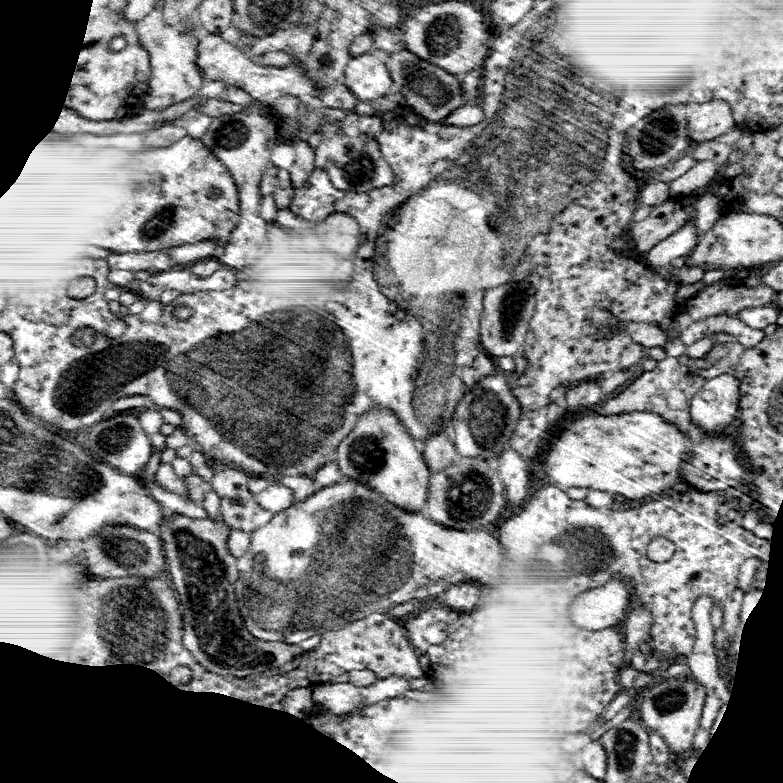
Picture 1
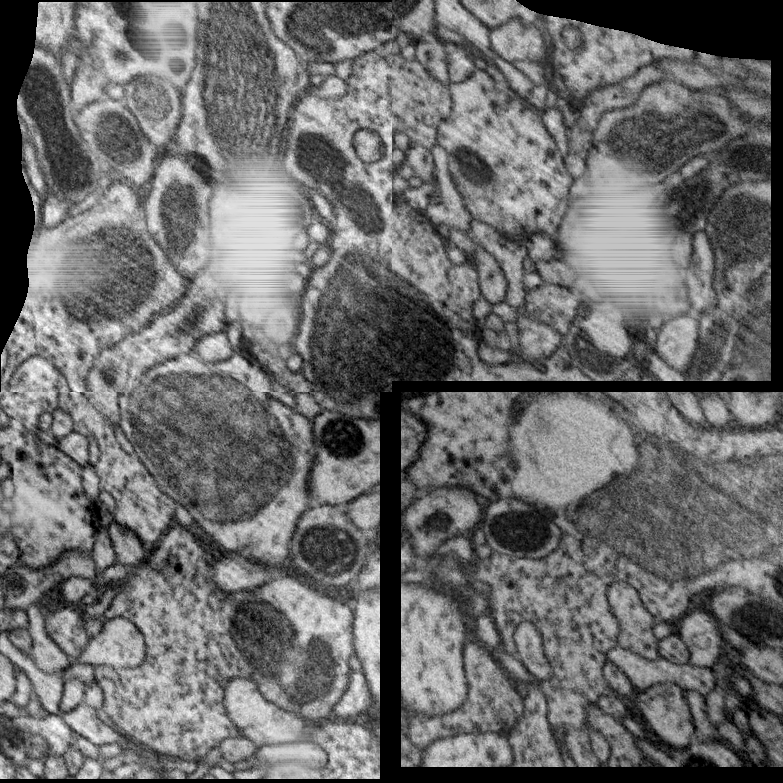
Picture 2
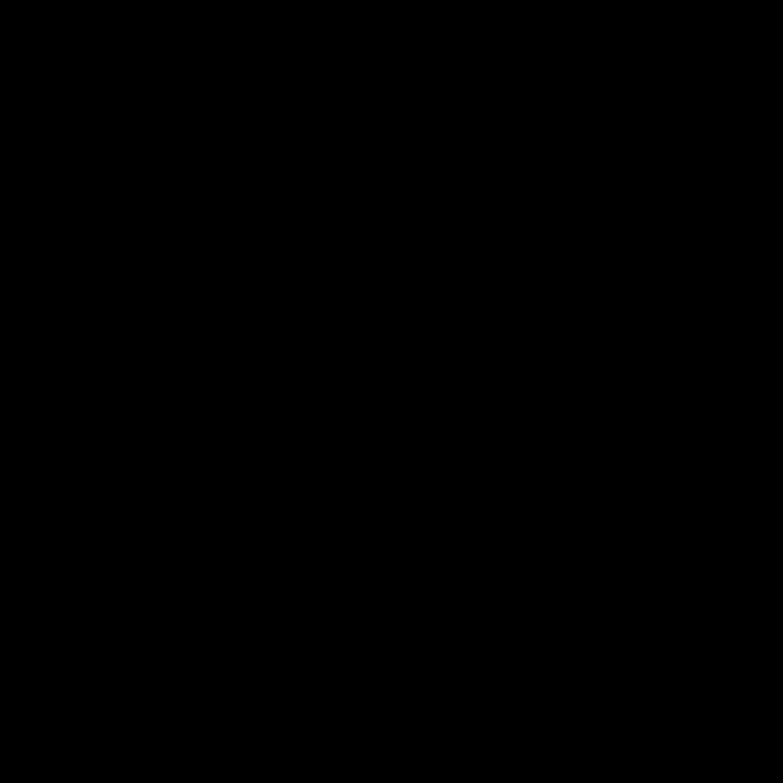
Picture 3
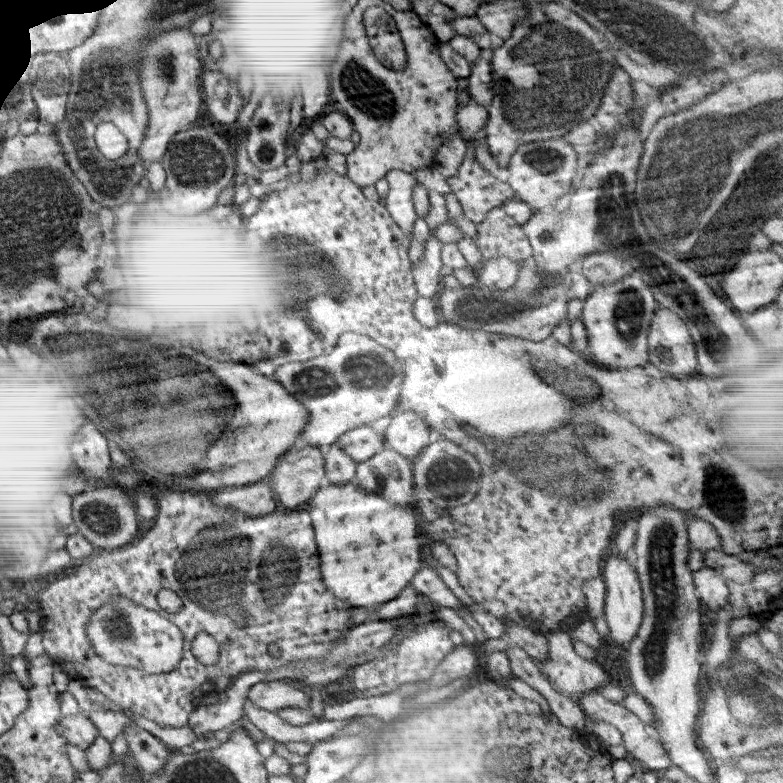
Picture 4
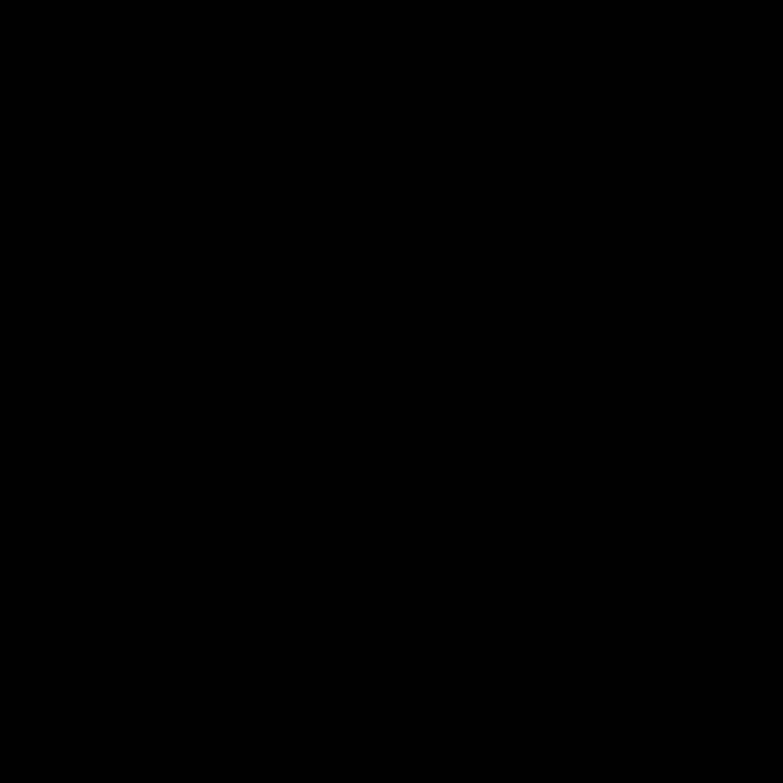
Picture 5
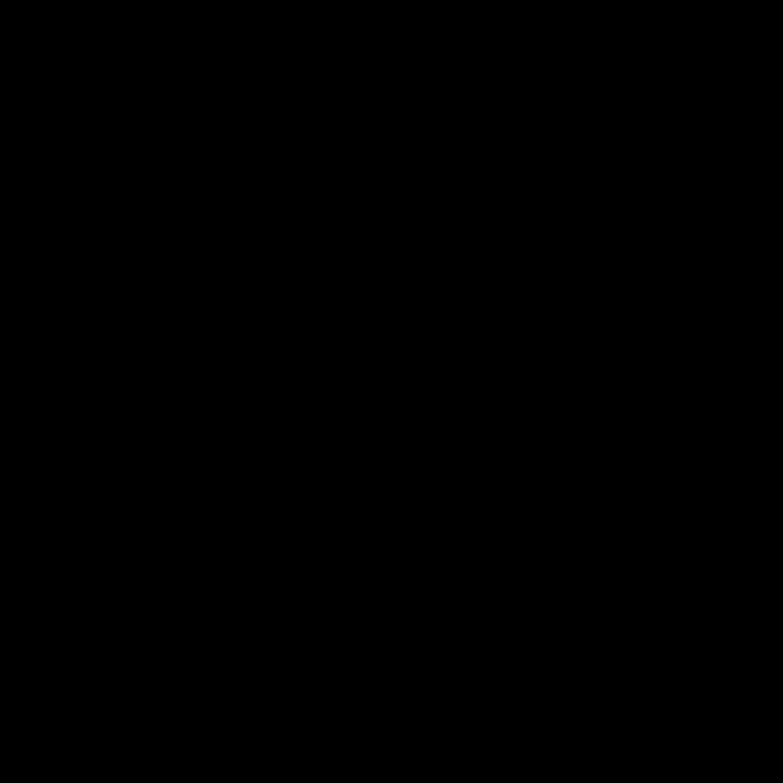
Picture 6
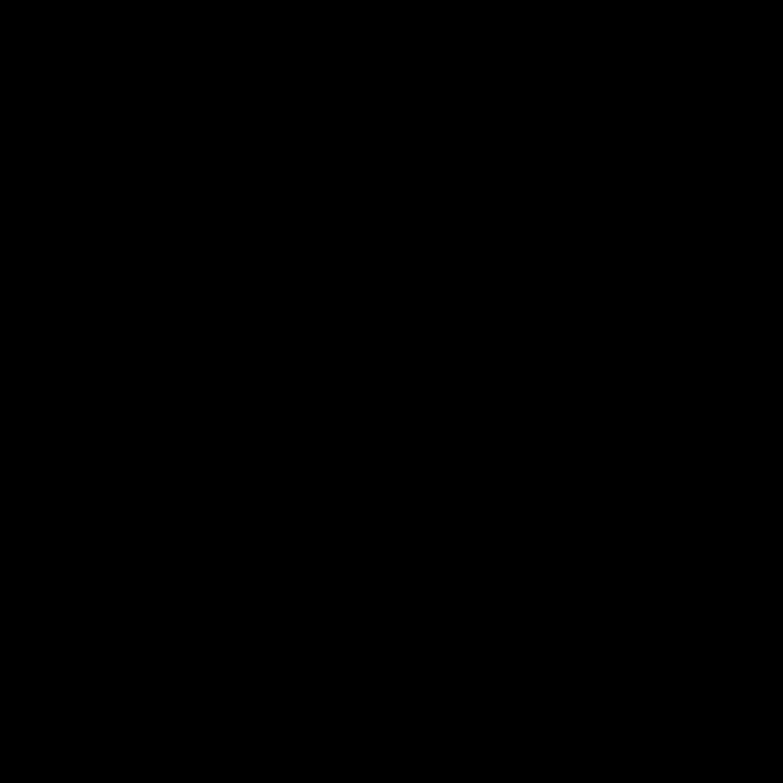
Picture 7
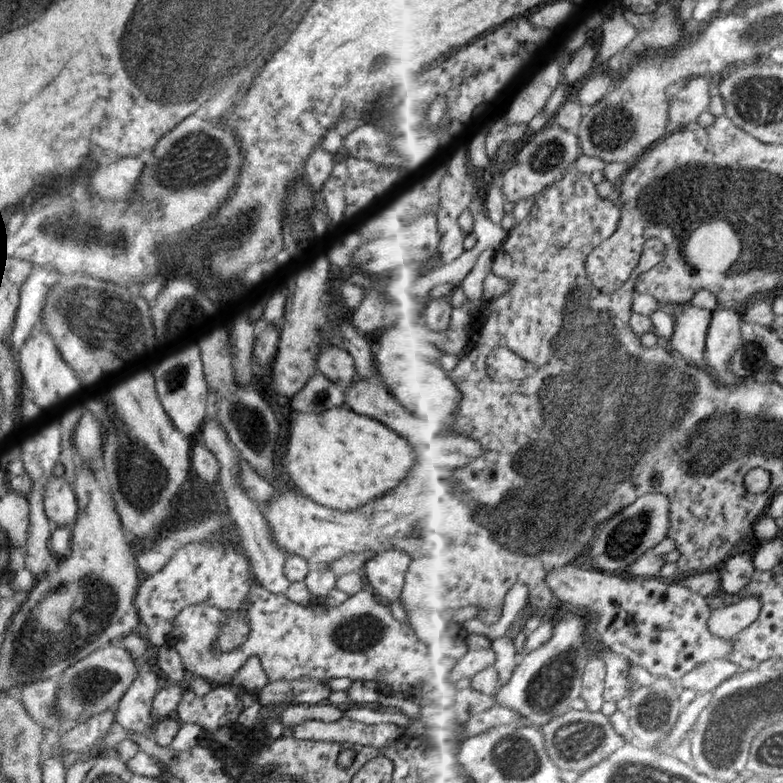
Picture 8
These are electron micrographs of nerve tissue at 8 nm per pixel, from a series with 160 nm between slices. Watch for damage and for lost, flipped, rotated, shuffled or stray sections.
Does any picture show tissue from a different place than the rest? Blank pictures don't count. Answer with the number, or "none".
none

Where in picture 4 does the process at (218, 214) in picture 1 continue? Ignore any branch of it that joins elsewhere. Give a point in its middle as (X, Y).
(403, 117)

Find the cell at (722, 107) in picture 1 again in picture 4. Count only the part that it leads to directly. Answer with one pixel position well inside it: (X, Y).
(710, 588)

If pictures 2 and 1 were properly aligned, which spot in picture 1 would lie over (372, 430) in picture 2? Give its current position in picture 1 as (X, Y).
(364, 405)

